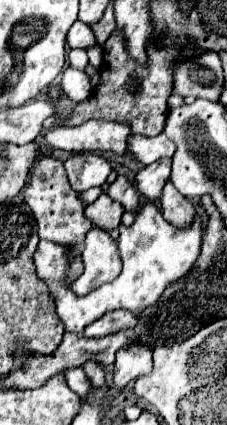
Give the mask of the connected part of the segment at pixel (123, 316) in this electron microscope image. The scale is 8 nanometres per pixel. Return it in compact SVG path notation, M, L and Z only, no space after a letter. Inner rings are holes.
M113 310L103 314L99 320L95 320L93 324L89 324L85 328L85 336L87 338L103 338L103 336L111 336L115 332L127 330L135 326L137 316L131 314L129 310Z

